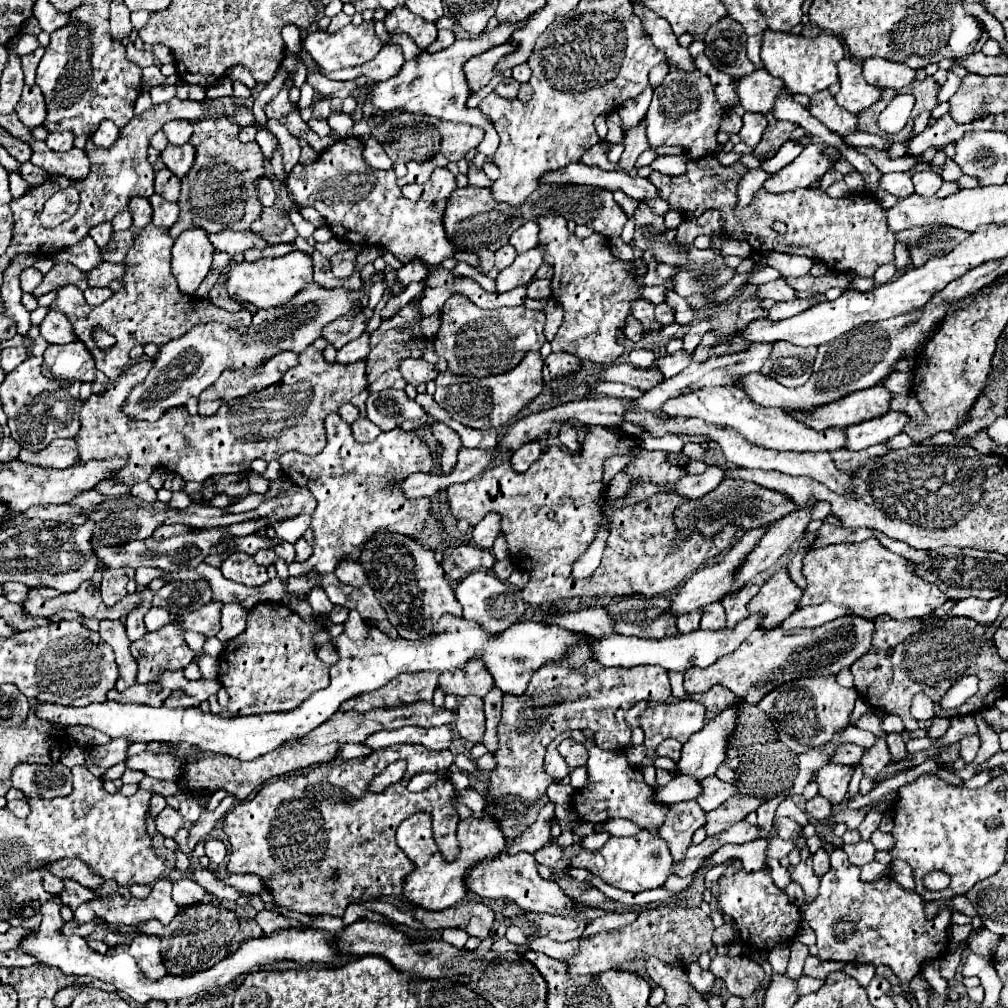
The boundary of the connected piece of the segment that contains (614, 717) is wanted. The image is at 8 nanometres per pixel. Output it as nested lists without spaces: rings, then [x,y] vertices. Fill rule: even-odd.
[[[587,644],[575,646],[567,660],[559,664],[545,664],[535,672],[529,688],[523,696],[505,696],[503,718],[499,722],[499,750],[495,752],[497,768],[489,774],[491,778],[491,798],[517,796],[527,804],[533,804],[545,796],[547,786],[553,782],[543,770],[545,748],[549,742],[565,730],[589,728],[595,732],[595,742],[603,750],[623,750],[629,744],[631,728],[625,722],[625,712],[641,702],[667,702],[671,696],[667,670],[659,666],[635,666],[635,668],[599,668],[591,664],[591,648]],[[577,686],[577,698],[575,698]],[[549,698],[555,702],[549,706]],[[573,700],[573,702],[561,702]],[[517,702],[547,702],[543,708],[517,706]]]

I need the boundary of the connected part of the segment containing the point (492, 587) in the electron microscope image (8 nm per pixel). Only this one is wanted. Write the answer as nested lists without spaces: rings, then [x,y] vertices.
[[[471,572],[469,576],[465,576],[457,588],[455,588],[455,598],[459,600],[459,604],[463,606],[463,616],[465,620],[471,620],[475,624],[479,624],[485,632],[503,632],[505,628],[509,628],[511,624],[515,624],[519,620],[519,616],[525,612],[525,604],[521,600],[519,590],[515,592],[507,592],[507,588],[511,588],[509,584],[503,584],[497,576],[489,574],[489,572]]]

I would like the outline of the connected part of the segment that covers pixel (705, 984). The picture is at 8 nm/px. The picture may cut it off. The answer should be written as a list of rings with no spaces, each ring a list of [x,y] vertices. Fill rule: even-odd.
[[[693,962],[689,968],[685,968],[687,972],[687,978],[691,982],[691,986],[701,992],[701,994],[709,994],[711,988],[713,988],[713,982],[715,982],[715,976],[711,976],[709,970],[703,970],[697,962]]]

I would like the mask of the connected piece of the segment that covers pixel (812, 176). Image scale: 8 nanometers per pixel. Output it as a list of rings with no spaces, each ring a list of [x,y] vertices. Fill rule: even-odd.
[[[807,144],[805,150],[783,170],[773,174],[763,188],[773,194],[781,194],[795,188],[817,188],[821,178],[831,170],[833,160],[825,156],[815,144]]]

